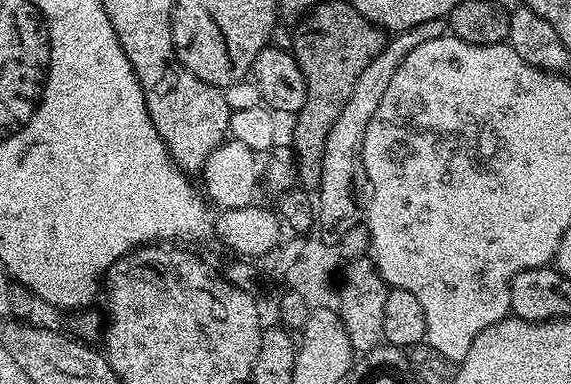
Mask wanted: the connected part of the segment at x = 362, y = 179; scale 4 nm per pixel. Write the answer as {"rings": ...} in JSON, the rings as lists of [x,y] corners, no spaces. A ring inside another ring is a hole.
{"rings":[[[438,18],[437,20],[424,20],[421,24],[413,24],[413,28],[405,28],[394,35],[395,38],[384,45],[383,51],[369,64],[365,64],[365,72],[357,76],[353,83],[353,92],[349,100],[345,100],[345,108],[341,108],[341,116],[333,120],[333,128],[329,128],[329,136],[325,136],[325,148],[323,149],[323,159],[319,169],[319,180],[317,189],[319,189],[319,198],[317,194],[317,205],[315,208],[314,229],[321,234],[325,244],[335,246],[349,228],[360,225],[365,218],[365,199],[368,197],[367,177],[365,176],[365,160],[363,159],[363,145],[365,144],[365,128],[369,128],[369,120],[373,120],[373,112],[377,112],[377,107],[381,104],[381,96],[385,93],[385,88],[389,88],[389,80],[393,80],[393,72],[401,68],[401,60],[417,48],[417,44],[425,44],[425,40],[437,40],[442,34],[448,33],[449,22],[447,18]]]}

